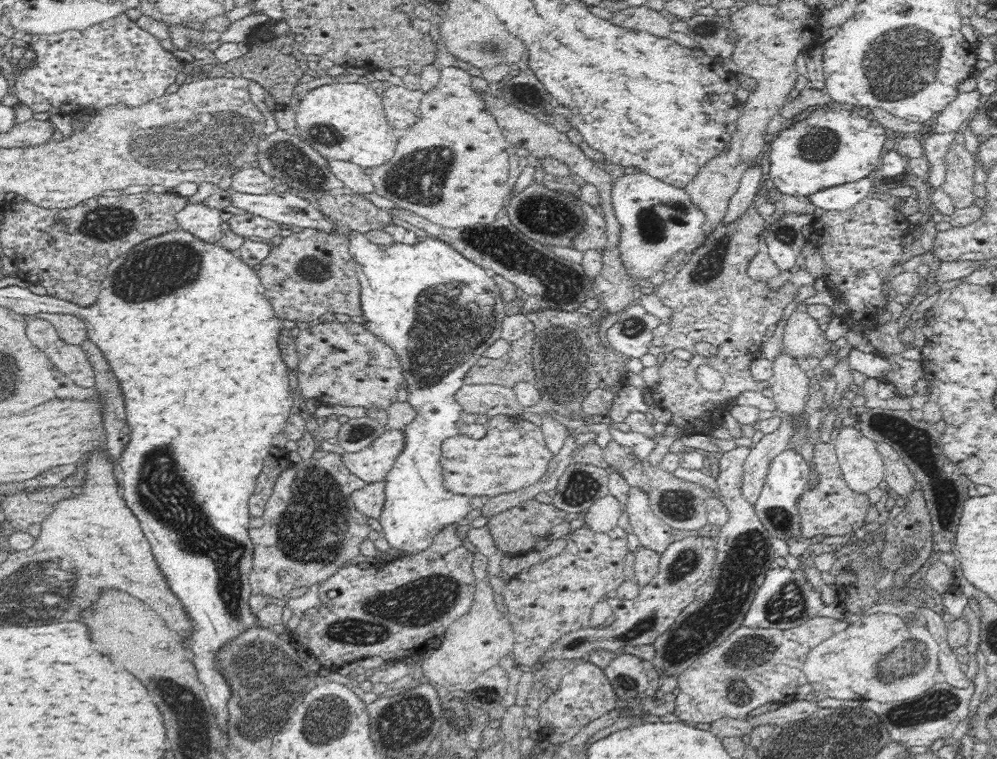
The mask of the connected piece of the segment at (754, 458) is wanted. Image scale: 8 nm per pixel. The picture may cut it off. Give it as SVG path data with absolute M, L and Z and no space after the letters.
M792 415L782 416L782 422L777 430L765 434L752 446L742 474L741 493L750 504L755 505L762 492L770 463L788 449L788 442L794 434Z

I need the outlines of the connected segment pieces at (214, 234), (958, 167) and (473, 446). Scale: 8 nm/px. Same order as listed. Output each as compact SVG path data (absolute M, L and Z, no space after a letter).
M203 202L188 203L177 212L177 224L180 229L191 232L200 240L216 243L222 238L226 228L221 213L219 209L208 207Z
M961 138L949 146L945 164L947 173L941 185L943 191L950 196L956 208L972 206L977 198L974 195L975 162Z
M498 415L487 422L487 433L481 439L460 434L447 438L441 446L443 483L454 495L498 496L516 492L538 482L553 458L546 447L540 427L520 417Z

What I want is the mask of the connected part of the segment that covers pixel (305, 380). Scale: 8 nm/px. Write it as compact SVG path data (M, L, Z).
M352 321L347 324L312 323L294 339L299 359L296 375L301 397L306 401L315 398L322 405L361 406L382 412L396 402L398 386L402 386L404 381L398 357L388 343L380 341L374 334L366 331L364 326Z

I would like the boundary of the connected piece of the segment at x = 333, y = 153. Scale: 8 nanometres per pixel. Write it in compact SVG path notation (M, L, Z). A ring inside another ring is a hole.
M342 81L323 85L303 94L296 107L298 136L312 144L312 148L317 149L322 158L353 162L363 169L379 167L392 158L399 134L388 123L383 101L371 86Z

